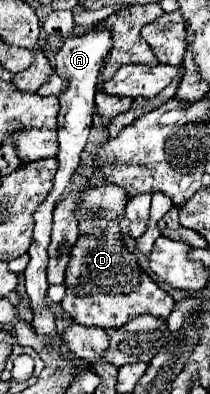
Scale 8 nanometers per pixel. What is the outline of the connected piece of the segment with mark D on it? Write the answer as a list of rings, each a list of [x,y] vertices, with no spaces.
[[[116,220],[108,222],[104,234],[80,234],[70,252],[66,268],[66,296],[62,300],[64,312],[84,326],[116,328],[124,326],[138,314],[152,314],[168,318],[174,298],[162,290],[138,264],[138,258],[124,250],[122,232]]]

